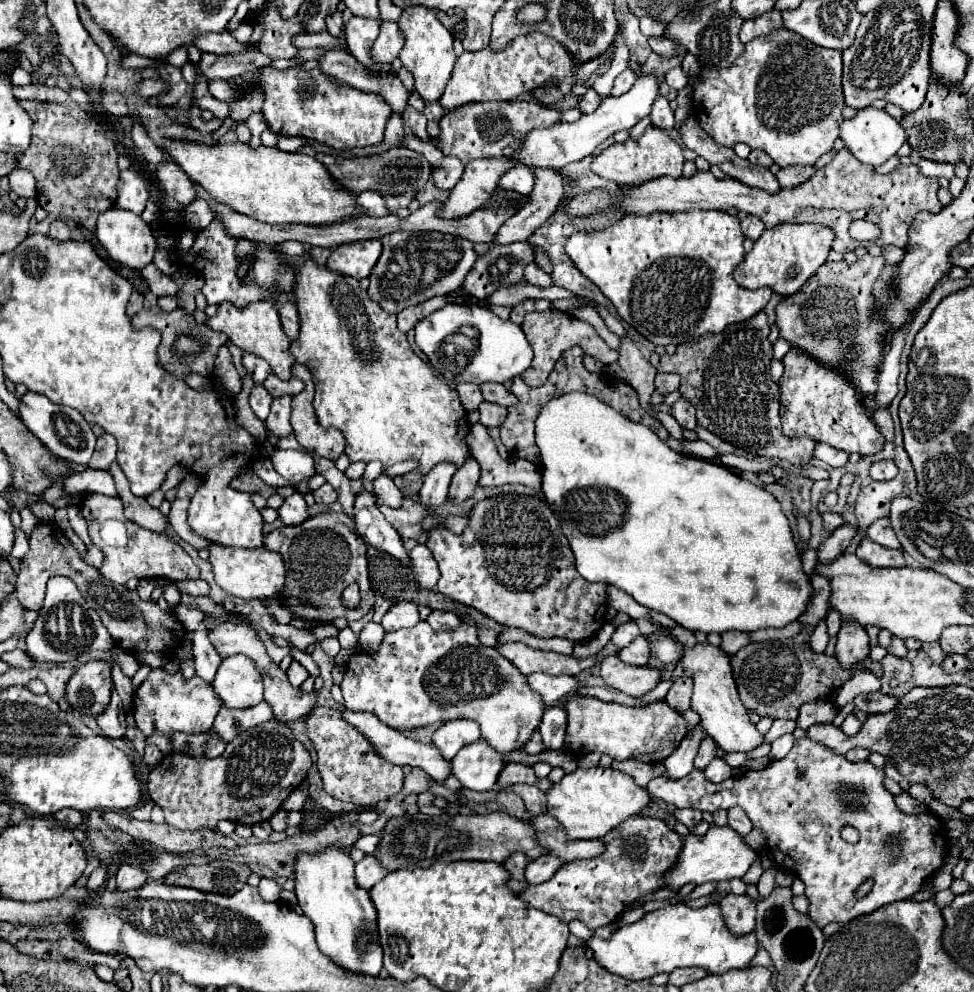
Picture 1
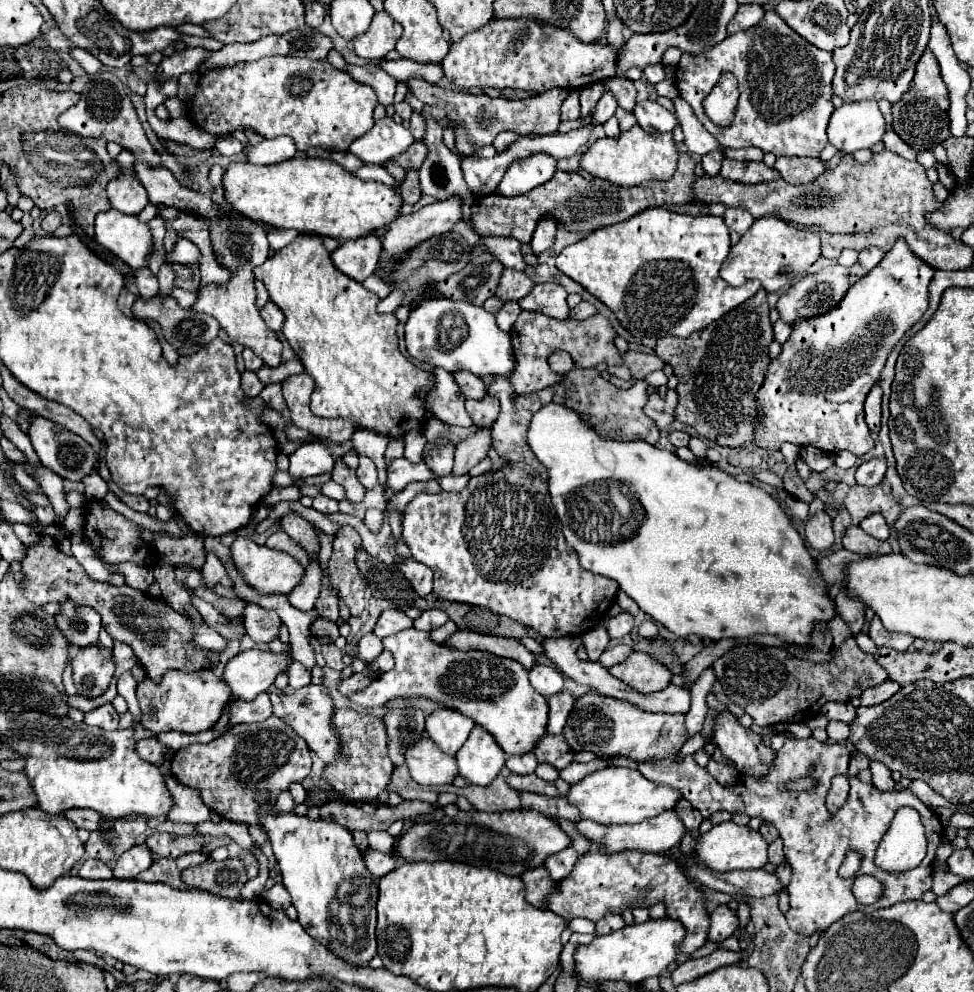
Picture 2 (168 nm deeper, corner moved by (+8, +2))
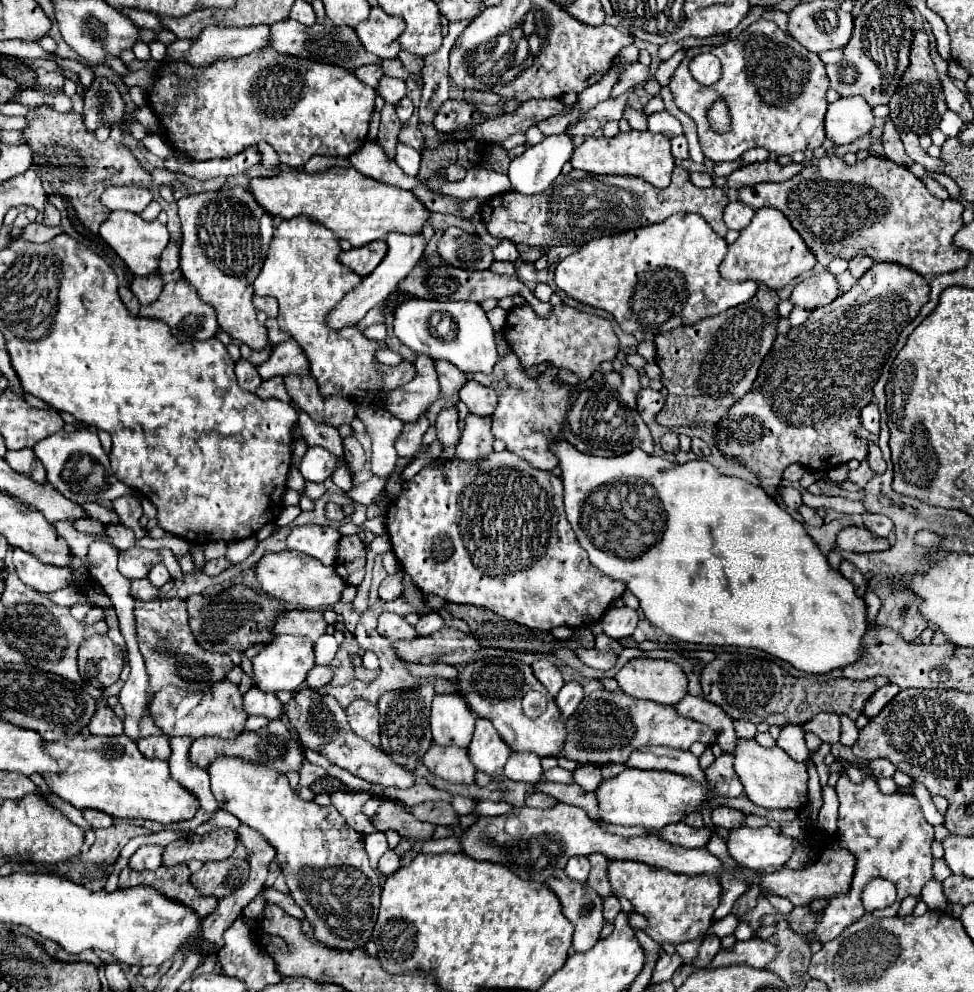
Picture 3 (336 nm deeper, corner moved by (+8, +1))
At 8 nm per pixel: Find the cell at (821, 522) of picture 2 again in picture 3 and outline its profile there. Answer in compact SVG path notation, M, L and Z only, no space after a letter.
M800 506L800 514L802 514L804 522L810 524L810 526L822 526L822 524L824 524L824 520L816 514L816 510L812 510L812 508L808 508L808 506Z

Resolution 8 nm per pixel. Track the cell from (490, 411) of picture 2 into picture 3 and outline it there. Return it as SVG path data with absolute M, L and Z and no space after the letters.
M470 380L462 390L460 390L460 400L468 406L470 414L476 416L492 416L496 410L496 394L492 388L478 384L476 380Z

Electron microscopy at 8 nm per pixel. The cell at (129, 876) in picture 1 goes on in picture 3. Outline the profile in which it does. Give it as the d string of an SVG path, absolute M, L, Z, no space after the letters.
M142 846L130 856L130 868L132 870L156 870L162 866L162 846Z

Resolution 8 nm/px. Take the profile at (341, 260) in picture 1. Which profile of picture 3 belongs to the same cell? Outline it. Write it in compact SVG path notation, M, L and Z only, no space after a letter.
M374 240L362 248L352 248L348 252L340 252L338 260L364 278L366 274L370 274L370 270L374 270L374 266L378 266L378 262L382 262L384 256L386 256L386 242Z

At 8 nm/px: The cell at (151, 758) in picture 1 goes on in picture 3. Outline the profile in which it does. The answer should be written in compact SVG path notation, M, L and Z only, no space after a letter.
M164 734L140 738L138 740L138 750L146 758L158 758L158 760L170 760L170 754L172 754L172 748L168 744L168 736L164 736Z

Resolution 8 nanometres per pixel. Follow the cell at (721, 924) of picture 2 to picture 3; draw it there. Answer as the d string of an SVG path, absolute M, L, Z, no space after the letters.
M716 934L706 936L706 938L704 938L704 942L702 942L702 946L700 946L698 958L696 958L692 964L694 964L694 966L698 966L698 968L706 966L706 964L710 962L710 958L712 958L718 950L720 950L720 938L718 938Z

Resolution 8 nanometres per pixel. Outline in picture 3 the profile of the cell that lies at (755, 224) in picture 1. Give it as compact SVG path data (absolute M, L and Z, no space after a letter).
M730 202L726 208L724 208L724 222L730 230L744 230L748 226L748 222L752 220L754 216L754 210L750 210L746 204L742 202Z

